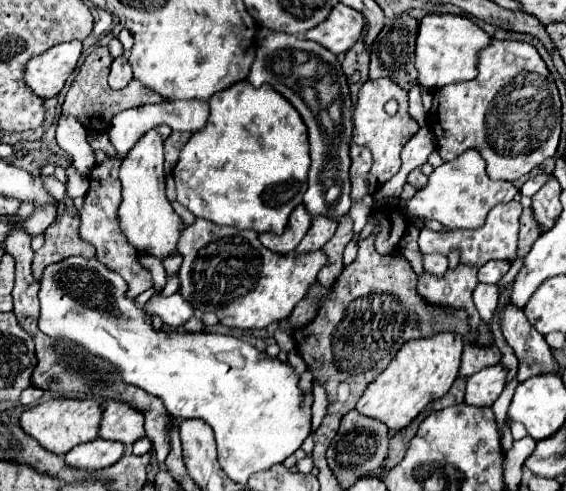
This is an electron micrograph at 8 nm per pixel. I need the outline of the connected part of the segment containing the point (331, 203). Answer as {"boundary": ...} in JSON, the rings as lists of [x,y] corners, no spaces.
{"boundary":[[[271,31],[257,49],[255,61],[249,71],[253,87],[269,83],[277,89],[303,117],[309,129],[311,145],[311,171],[309,189],[303,197],[307,211],[315,215],[343,217],[351,207],[351,181],[349,181],[349,145],[353,139],[353,103],[347,87],[347,77],[337,61],[337,55],[319,43],[299,35]]]}

